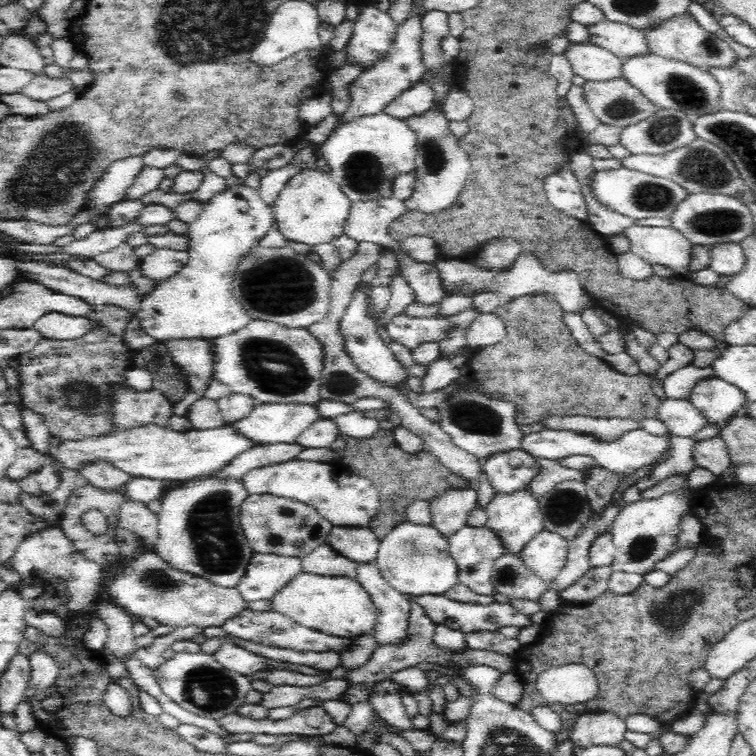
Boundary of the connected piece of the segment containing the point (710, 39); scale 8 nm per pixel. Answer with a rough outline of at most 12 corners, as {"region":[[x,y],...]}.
{"region":[[693,18],[646,30],[650,52],[710,71],[740,59]]}

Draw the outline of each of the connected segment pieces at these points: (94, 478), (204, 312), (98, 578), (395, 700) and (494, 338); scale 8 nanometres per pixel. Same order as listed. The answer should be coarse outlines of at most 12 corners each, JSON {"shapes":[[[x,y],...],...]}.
{"shapes":[[[92,464],[79,473],[101,492],[123,492],[129,474],[109,464]],[[231,186],[188,224],[189,259],[140,304],[162,339],[248,326],[236,269],[275,228]],[[59,525],[24,540],[10,566],[48,576],[70,611],[99,601],[101,566]],[[399,693],[377,694],[370,705],[392,726],[416,730]],[[495,313],[476,315],[466,330],[470,349],[502,342],[506,327]]]}

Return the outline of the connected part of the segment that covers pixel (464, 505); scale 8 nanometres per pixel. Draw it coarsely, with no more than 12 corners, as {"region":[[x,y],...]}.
{"region":[[474,489],[446,490],[429,503],[445,540],[467,525]]}

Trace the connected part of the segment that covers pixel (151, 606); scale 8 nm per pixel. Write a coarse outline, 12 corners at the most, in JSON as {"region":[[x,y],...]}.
{"region":[[152,551],[106,597],[159,625],[220,626],[248,610],[238,589],[174,571]]}

